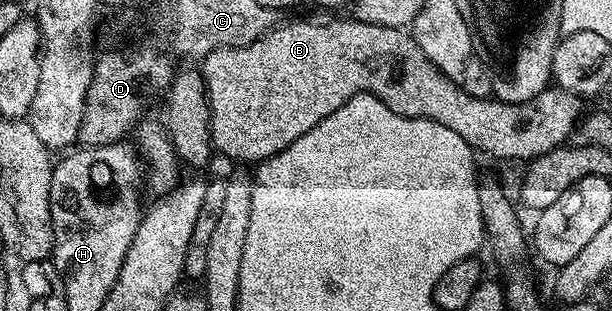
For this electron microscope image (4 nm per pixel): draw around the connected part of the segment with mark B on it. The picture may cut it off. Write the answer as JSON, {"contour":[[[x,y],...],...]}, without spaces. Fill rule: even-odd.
{"contour":[[[355,17],[328,19],[325,23],[311,23],[308,19],[283,23],[241,47],[214,49],[202,60],[212,146],[228,159],[251,165],[263,163],[282,153],[291,143],[298,141],[298,137],[310,133],[310,129],[346,105],[346,101],[355,95],[372,95],[407,119],[429,119],[438,125],[446,125],[446,129],[454,129],[462,141],[469,143],[473,152],[485,151],[496,159],[531,161],[542,157],[542,153],[550,153],[555,147],[569,142],[582,115],[581,96],[552,85],[525,103],[503,103],[495,97],[472,97],[457,80],[443,75],[433,65],[407,30],[398,27],[364,23]]]}

